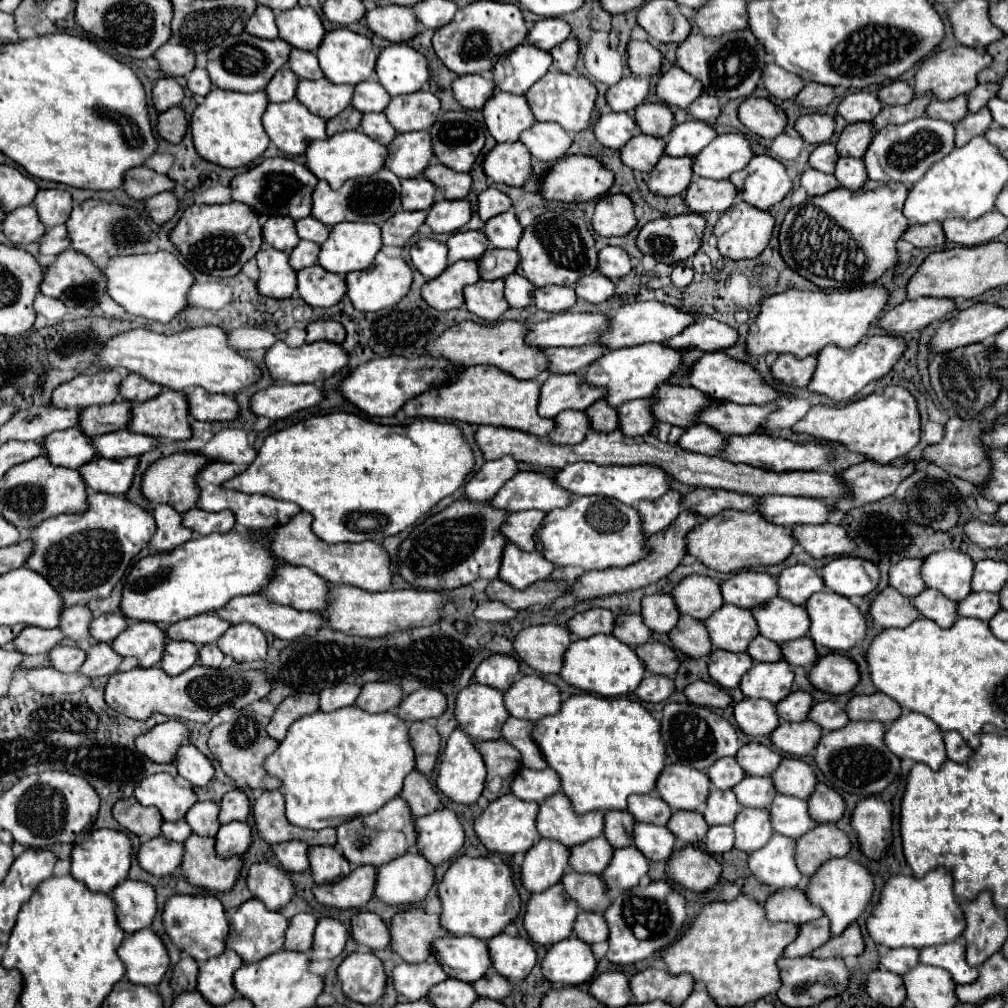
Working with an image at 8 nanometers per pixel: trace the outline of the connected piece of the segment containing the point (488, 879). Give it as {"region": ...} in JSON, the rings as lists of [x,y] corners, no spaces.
{"region":[[[458,857],[438,883],[438,897],[442,901],[440,925],[452,935],[472,935],[488,941],[502,933],[520,913],[520,897],[514,889],[510,867],[494,863],[490,857]]]}

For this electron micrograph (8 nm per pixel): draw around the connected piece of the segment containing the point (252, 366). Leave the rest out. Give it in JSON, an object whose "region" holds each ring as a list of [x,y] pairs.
{"region":[[[194,327],[180,333],[154,333],[148,329],[126,331],[106,343],[96,369],[128,369],[148,381],[160,383],[174,391],[202,387],[208,393],[236,395],[260,381],[260,367],[228,345],[228,333],[222,327]]]}

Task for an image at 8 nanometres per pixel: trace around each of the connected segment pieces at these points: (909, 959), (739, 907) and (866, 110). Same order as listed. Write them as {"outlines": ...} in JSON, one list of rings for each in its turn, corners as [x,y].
{"outlines":[[[[904,947],[904,949],[890,949],[880,955],[880,969],[892,971],[896,975],[904,975],[914,965],[918,965],[918,951]]],[[[740,895],[730,903],[706,903],[686,933],[662,951],[662,959],[668,973],[694,975],[696,983],[706,987],[718,1007],[742,1007],[780,989],[776,959],[794,941],[796,931],[798,927],[792,923],[766,921],[764,909]]],[[[858,91],[846,95],[838,105],[838,115],[844,117],[848,123],[856,121],[872,121],[876,113],[882,109],[876,93],[872,91]]]]}

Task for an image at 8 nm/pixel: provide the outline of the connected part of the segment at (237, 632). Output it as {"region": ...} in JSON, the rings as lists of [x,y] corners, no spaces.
{"region":[[[240,623],[232,625],[218,639],[218,647],[238,663],[252,663],[266,657],[266,635],[256,625]]]}

